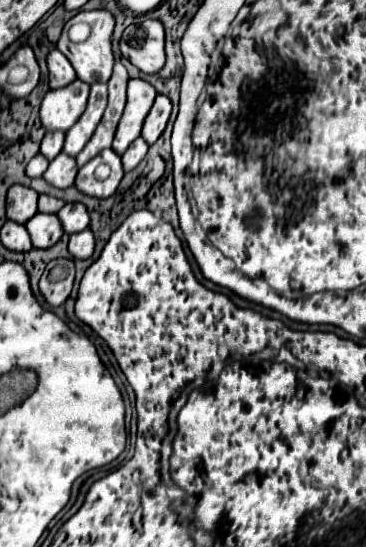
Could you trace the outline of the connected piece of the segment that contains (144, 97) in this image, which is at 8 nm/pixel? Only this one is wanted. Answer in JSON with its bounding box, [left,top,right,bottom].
[113,79,155,155]

